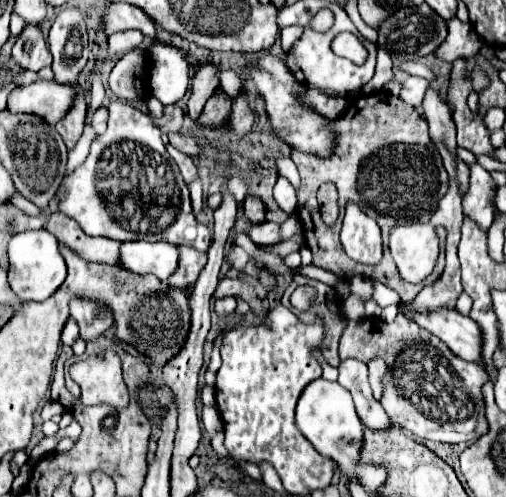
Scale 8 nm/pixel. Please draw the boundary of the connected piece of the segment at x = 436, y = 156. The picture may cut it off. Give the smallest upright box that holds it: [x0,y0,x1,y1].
[292,90,450,302]

